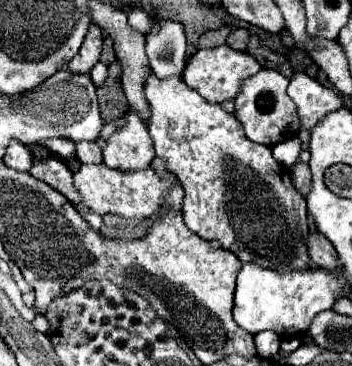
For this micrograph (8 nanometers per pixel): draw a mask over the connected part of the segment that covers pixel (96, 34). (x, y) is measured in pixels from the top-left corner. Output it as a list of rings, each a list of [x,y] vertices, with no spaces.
[[[91,25],[85,41],[79,49],[79,53],[73,57],[71,63],[67,63],[67,69],[73,73],[89,73],[91,67],[99,61],[101,55],[101,43],[103,43],[103,33],[99,25]]]

